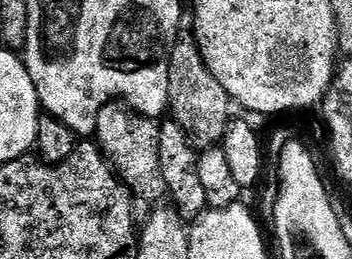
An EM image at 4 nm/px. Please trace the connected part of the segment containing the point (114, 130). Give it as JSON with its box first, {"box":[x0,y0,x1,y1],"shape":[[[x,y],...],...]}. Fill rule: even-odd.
{"box":[94,104,164,199],"shape":[[[126,104],[103,106],[95,121],[94,141],[103,157],[111,163],[124,186],[136,199],[164,197],[161,164],[157,156],[160,123],[139,114]]]}

